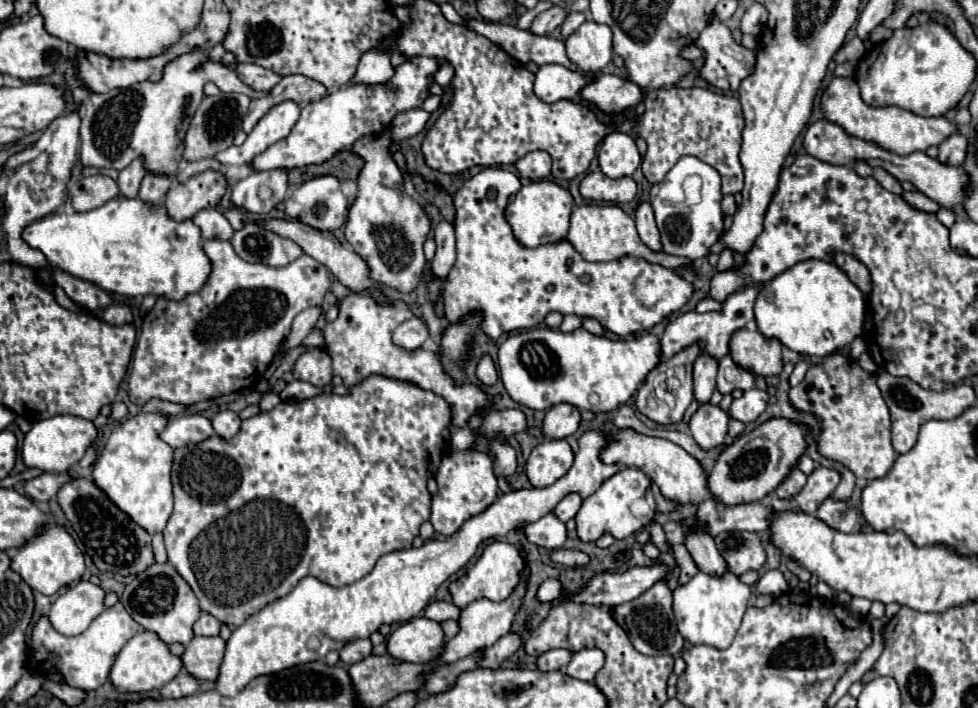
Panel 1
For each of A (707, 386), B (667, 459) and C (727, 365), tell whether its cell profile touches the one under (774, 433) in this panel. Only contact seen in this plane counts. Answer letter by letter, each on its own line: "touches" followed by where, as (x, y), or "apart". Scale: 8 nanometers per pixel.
A: apart
B: touches (706, 483)
C: apart

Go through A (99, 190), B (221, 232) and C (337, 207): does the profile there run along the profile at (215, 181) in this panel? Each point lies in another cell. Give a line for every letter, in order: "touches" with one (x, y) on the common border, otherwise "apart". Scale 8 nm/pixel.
A: apart
B: touches (202, 209)
C: apart

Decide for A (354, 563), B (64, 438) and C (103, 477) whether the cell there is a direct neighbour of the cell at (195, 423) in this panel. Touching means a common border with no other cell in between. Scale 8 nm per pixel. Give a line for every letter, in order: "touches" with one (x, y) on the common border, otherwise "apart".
A: touches (194, 443)
B: apart
C: touches (162, 439)

